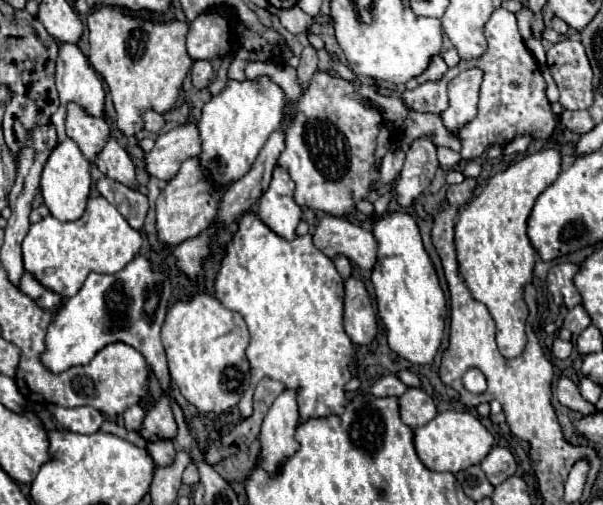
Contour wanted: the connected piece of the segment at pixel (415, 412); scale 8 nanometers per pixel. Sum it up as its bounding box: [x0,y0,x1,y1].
[399,388,437,428]

